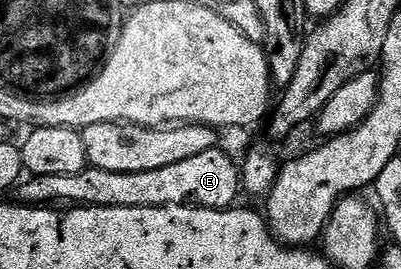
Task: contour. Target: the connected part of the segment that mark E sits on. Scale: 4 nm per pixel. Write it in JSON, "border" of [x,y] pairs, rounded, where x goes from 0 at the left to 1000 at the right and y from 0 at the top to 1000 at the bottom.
{"border":[[[556,550],[516,558],[501,565],[496,580],[474,580],[474,595],[451,595],[444,610],[421,610],[416,625],[384,625],[374,639],[264,639],[242,617],[219,617],[204,639],[195,639],[185,654],[70,654],[47,680],[45,710],[50,706],[47,747],[52,755],[107,770],[112,758],[187,758],[192,770],[212,766],[252,766],[254,773],[394,773],[397,766],[501,766],[504,773],[524,773],[526,781],[574,781],[591,762],[589,732],[603,721],[603,680],[599,673],[601,621],[566,572]]]}

